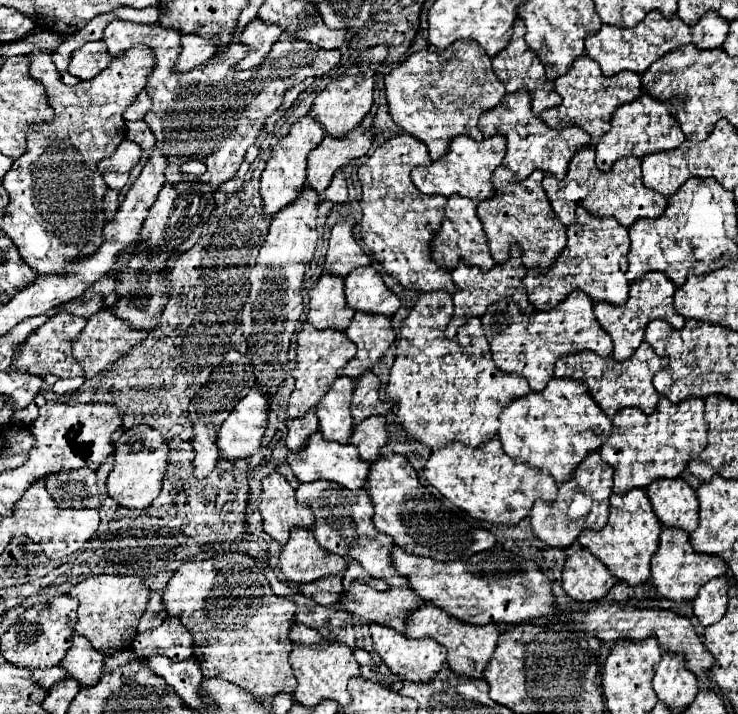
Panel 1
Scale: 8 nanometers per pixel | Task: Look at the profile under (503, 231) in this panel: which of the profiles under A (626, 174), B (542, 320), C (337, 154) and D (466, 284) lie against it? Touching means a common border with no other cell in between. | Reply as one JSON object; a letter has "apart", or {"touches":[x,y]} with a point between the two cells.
{"A":{"touches":[550,203]},"B":"apart","C":"apart","D":{"touches":[520,257]}}

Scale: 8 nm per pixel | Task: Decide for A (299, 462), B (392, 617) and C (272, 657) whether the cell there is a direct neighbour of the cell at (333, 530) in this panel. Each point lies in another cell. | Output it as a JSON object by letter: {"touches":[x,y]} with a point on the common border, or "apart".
{"A":{"touches":[334,482]},"B":{"touches":[398,586]},"C":"apart"}

